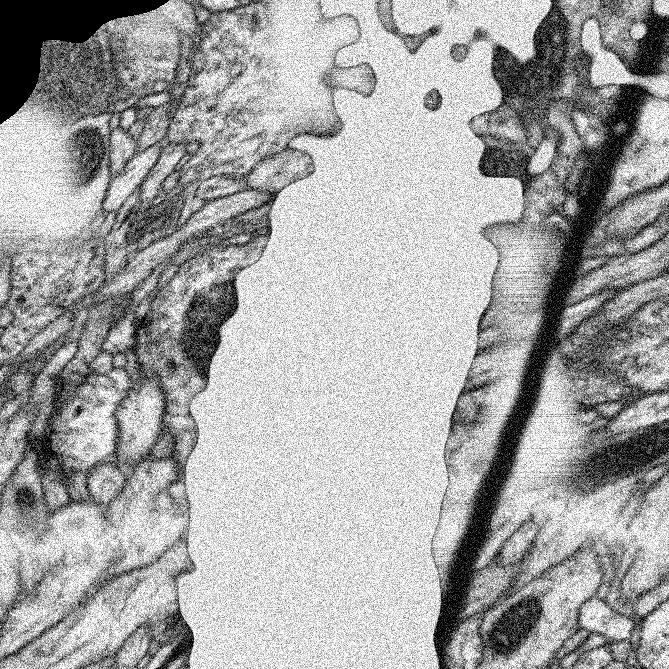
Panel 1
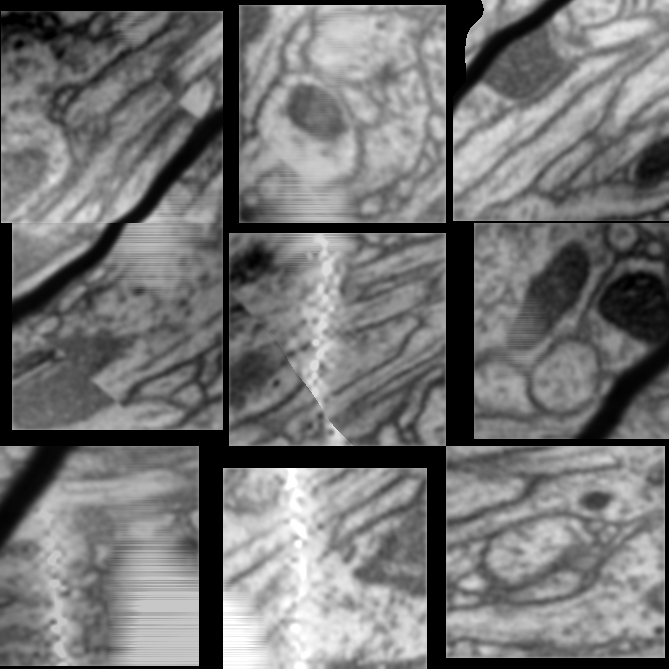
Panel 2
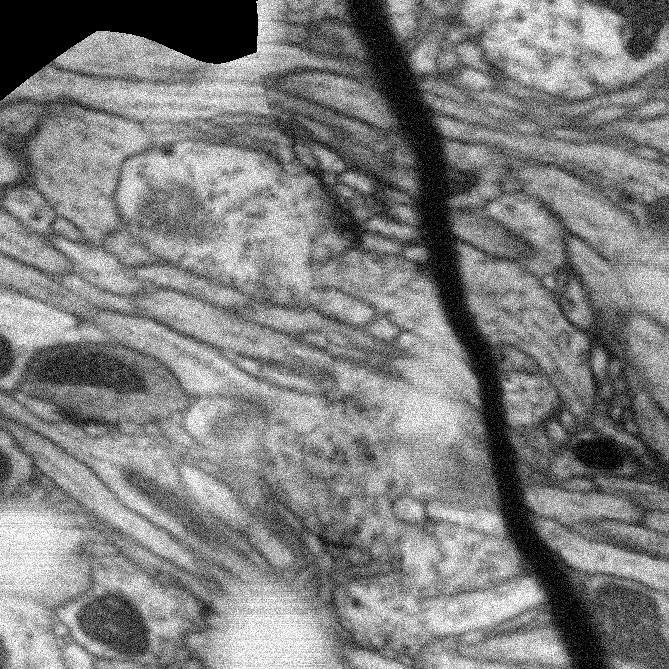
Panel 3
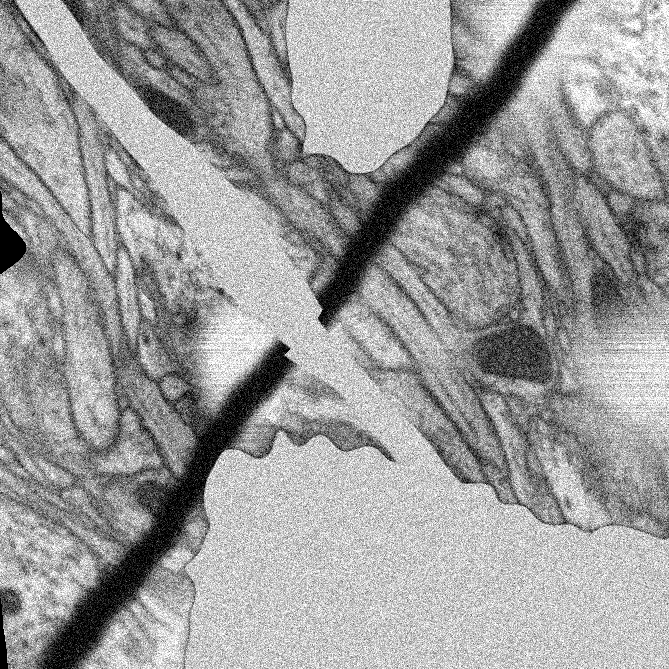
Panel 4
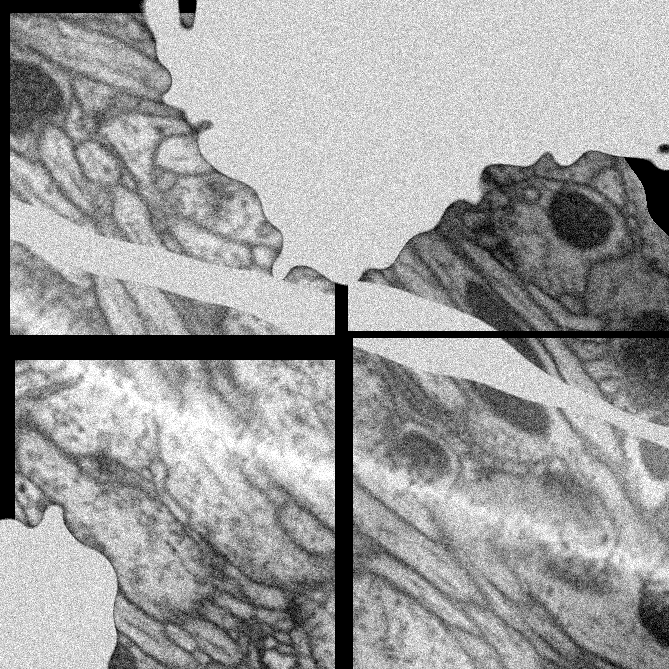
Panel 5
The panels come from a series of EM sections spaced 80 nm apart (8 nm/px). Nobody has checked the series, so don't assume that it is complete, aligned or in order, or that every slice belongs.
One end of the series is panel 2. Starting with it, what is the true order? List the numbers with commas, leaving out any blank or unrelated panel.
2, 3, 5, 4, 1

